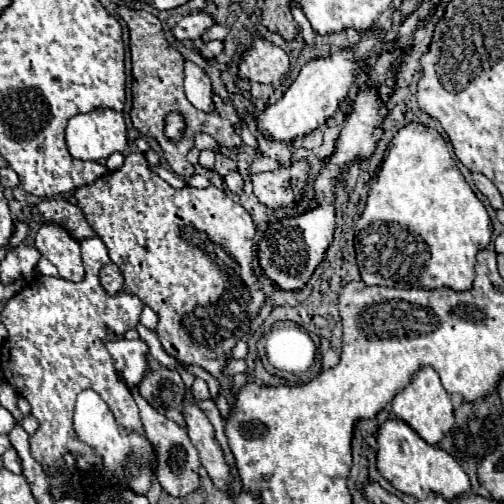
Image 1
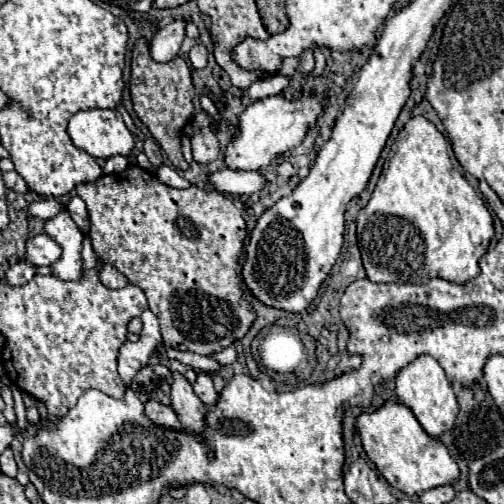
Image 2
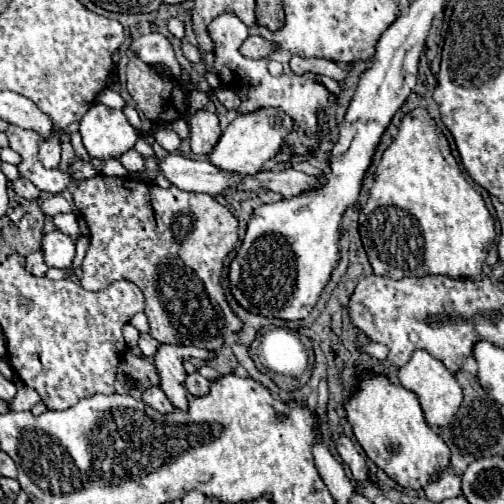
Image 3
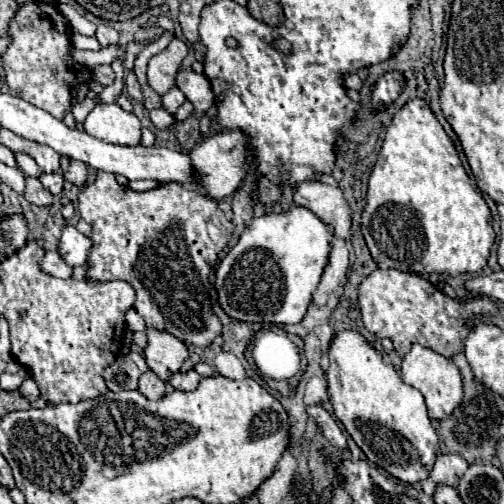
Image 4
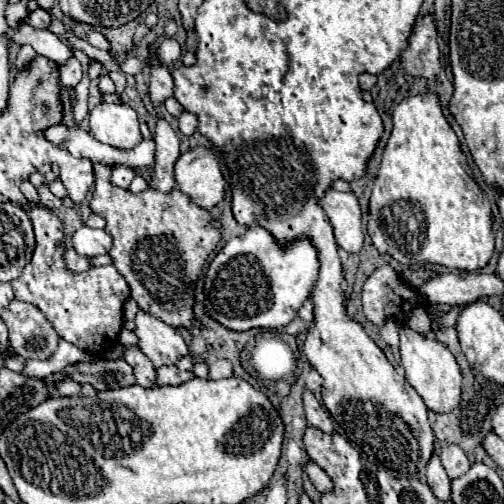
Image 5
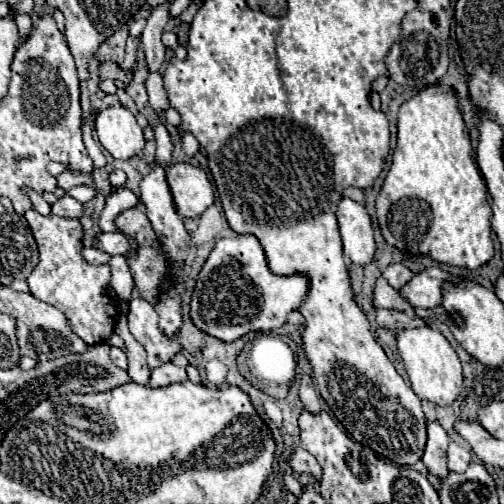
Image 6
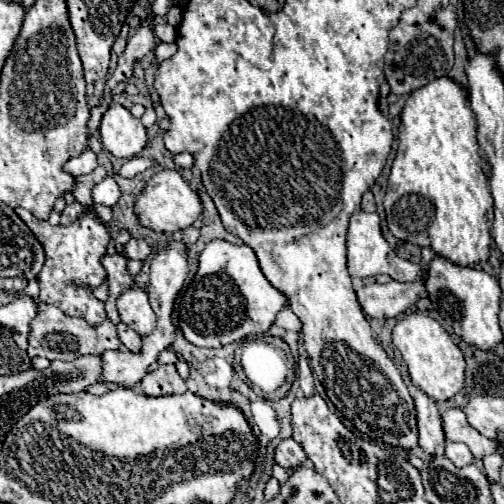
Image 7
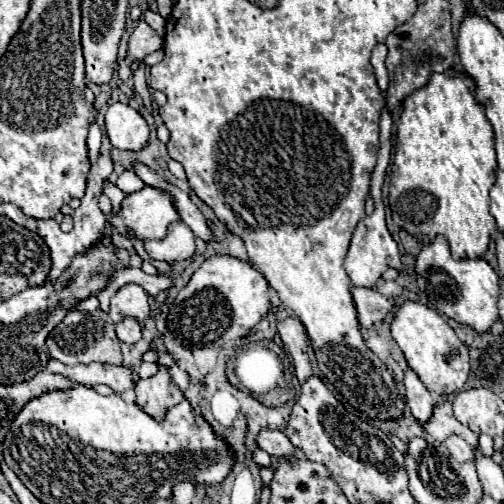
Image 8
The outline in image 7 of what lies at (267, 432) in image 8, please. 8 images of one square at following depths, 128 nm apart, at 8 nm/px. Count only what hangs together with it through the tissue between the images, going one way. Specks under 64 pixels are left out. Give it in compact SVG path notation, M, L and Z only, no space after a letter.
M286 438L286 440L280 440L280 444L276 446L274 460L284 468L298 468L306 460L306 454L298 442L294 442L292 438Z

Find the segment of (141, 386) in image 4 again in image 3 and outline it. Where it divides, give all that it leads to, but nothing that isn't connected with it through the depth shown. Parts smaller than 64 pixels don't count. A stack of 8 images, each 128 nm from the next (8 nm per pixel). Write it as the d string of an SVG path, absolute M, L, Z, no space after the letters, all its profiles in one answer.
M150 386L150 388L146 388L144 394L142 394L142 400L144 400L144 404L156 408L158 412L172 412L172 408L174 408L174 406L170 404L170 400L166 398L166 394L162 392L160 386Z

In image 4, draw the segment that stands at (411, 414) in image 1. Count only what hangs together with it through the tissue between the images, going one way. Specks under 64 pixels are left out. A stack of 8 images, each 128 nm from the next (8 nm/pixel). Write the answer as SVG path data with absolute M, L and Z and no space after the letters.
M412 344L408 354L402 358L402 370L400 376L406 384L418 388L426 400L428 406L428 416L434 420L444 420L452 414L452 410L460 404L462 400L462 378L460 370L454 366L454 362L426 346Z

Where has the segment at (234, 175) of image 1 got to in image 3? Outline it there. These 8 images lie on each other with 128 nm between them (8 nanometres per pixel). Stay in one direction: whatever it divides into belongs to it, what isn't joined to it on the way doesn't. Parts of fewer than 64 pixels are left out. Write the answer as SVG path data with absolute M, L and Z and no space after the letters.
M260 108L248 116L240 114L236 120L228 124L228 128L222 132L220 140L208 154L210 162L228 172L228 174L238 174L238 176L252 176L262 170L262 166L282 150L284 136L292 130L292 120L278 108Z

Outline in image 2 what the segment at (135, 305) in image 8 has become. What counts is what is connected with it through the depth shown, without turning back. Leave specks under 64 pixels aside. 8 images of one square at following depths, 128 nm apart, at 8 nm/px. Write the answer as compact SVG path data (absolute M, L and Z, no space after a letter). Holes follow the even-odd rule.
M228 346L228 348L220 350L220 352L214 352L212 358L214 358L220 366L228 366L228 364L232 364L232 362L236 360L236 350L234 350L232 346ZM172 372L170 406L178 414L184 428L188 428L190 432L196 432L196 434L200 434L204 430L206 406L202 404L202 400L196 394L192 394L192 384L180 372Z

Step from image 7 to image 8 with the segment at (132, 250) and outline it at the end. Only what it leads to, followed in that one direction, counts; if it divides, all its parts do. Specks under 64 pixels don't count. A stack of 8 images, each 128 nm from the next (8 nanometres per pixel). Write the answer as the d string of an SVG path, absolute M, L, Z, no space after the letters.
M174 222L168 228L168 234L160 240L148 240L146 252L154 260L162 262L184 262L196 254L196 238L184 222Z

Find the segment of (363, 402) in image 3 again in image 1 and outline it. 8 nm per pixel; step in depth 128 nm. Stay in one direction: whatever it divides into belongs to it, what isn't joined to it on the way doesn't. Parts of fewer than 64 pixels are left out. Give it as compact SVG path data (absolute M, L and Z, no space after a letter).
M388 418L376 432L376 466L378 472L398 490L414 498L426 498L430 492L442 494L446 500L452 500L470 490L468 474L462 466L438 446L424 442L404 420Z

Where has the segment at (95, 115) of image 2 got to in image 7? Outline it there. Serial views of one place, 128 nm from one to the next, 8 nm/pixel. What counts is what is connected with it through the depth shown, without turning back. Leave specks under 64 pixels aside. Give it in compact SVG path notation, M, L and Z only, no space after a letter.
M112 104L100 122L102 146L116 158L134 158L146 146L146 128L122 104Z

